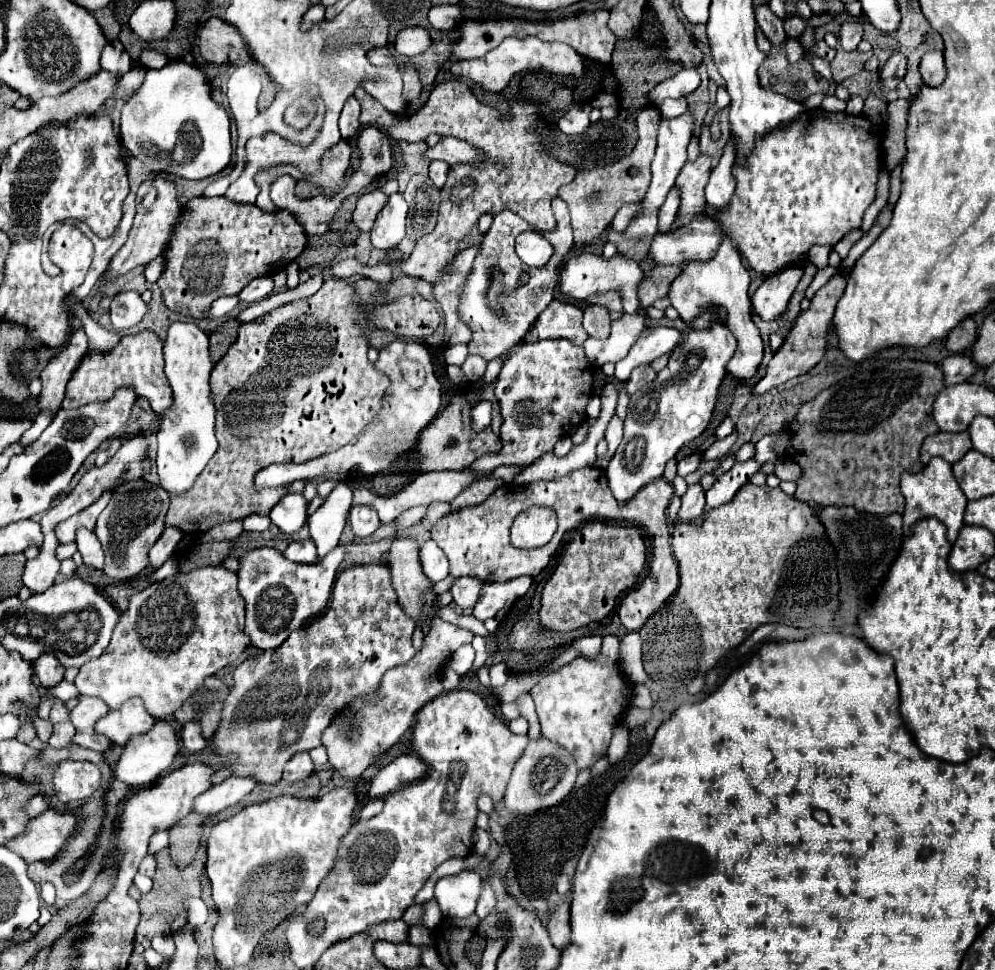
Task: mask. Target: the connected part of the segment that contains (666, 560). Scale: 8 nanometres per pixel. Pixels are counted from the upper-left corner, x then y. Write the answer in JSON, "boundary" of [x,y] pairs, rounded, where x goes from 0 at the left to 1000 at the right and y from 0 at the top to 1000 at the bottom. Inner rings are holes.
{"boundary":[[[664,553],[666,557],[664,559],[656,559],[656,575],[652,579],[652,592],[646,596],[646,600],[642,602],[642,606],[638,610],[632,610],[626,619],[624,619],[624,625],[622,625],[622,637],[624,637],[624,643],[630,647],[630,649],[642,649],[650,639],[652,635],[656,635],[664,623],[680,608],[682,604],[682,588],[680,588],[680,579],[676,575],[676,569],[674,569],[674,561],[668,557],[670,553]]]}

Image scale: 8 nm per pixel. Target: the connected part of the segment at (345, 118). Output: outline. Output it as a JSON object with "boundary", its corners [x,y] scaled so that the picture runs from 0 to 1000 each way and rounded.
{"boundary":[[[351,101],[345,115],[343,115],[343,122],[341,122],[341,132],[343,132],[343,138],[345,142],[357,142],[363,134],[361,130],[361,115],[363,115],[363,109],[357,101]]]}

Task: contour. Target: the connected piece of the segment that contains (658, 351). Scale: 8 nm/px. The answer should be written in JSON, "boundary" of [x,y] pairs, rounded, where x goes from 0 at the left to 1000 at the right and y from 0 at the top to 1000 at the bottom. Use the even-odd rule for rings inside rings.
{"boundary":[[[658,336],[648,340],[634,359],[634,363],[618,375],[618,390],[630,392],[636,379],[648,373],[656,373],[666,365],[672,365],[676,359],[684,355],[684,346],[686,344],[680,338],[670,338],[670,336]]]}

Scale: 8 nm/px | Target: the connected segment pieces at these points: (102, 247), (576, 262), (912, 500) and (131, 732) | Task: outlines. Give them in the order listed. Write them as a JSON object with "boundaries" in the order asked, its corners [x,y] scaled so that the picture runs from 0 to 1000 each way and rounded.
{"boundaries":[[[[134,198],[128,202],[128,206],[126,206],[126,210],[124,210],[124,219],[126,219],[126,221],[124,221],[124,227],[122,227],[120,235],[116,237],[116,241],[114,241],[112,245],[108,246],[97,244],[84,229],[66,227],[67,229],[77,231],[77,235],[90,245],[93,254],[95,254],[93,272],[91,272],[87,285],[85,285],[85,291],[73,301],[73,305],[75,305],[77,309],[81,309],[81,311],[95,301],[95,297],[99,295],[106,278],[110,276],[110,270],[114,268],[114,264],[118,262],[118,258],[122,258],[122,254],[128,249],[128,243],[130,243],[130,237],[132,237],[136,219],[138,219],[138,208],[136,208],[136,200],[134,200]]],[[[584,262],[574,266],[566,276],[564,276],[564,301],[570,305],[576,305],[580,309],[590,309],[596,303],[606,303],[606,301],[622,301],[628,322],[630,324],[638,324],[640,322],[640,295],[646,289],[646,280],[642,276],[642,272],[626,262],[618,262],[614,266],[606,266],[606,264],[598,264],[598,262]]],[[[938,472],[926,487],[922,489],[906,489],[906,507],[910,511],[910,528],[908,528],[908,546],[910,553],[916,551],[916,544],[920,538],[928,534],[944,534],[950,544],[952,544],[952,557],[960,559],[964,546],[968,544],[968,532],[970,532],[970,522],[972,513],[964,503],[964,497],[958,491],[956,478],[950,476],[948,472]]],[[[132,720],[120,732],[112,732],[108,738],[104,738],[95,746],[95,753],[108,759],[114,767],[126,769],[130,761],[146,757],[156,748],[156,744],[158,742],[146,732],[142,720]]]]}

